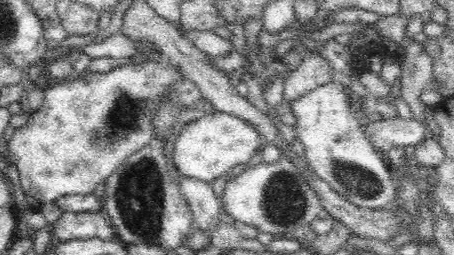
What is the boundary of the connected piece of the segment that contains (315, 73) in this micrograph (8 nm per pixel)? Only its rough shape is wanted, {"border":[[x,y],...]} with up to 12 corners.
{"border":[[307,50],[288,73],[283,103],[290,105],[331,83],[330,61]]}

